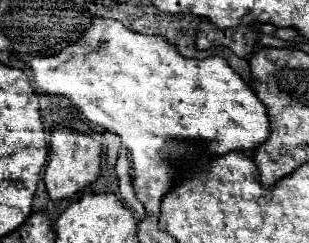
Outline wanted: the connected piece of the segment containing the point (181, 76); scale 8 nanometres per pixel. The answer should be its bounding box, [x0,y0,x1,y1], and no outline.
[23,17,269,215]

